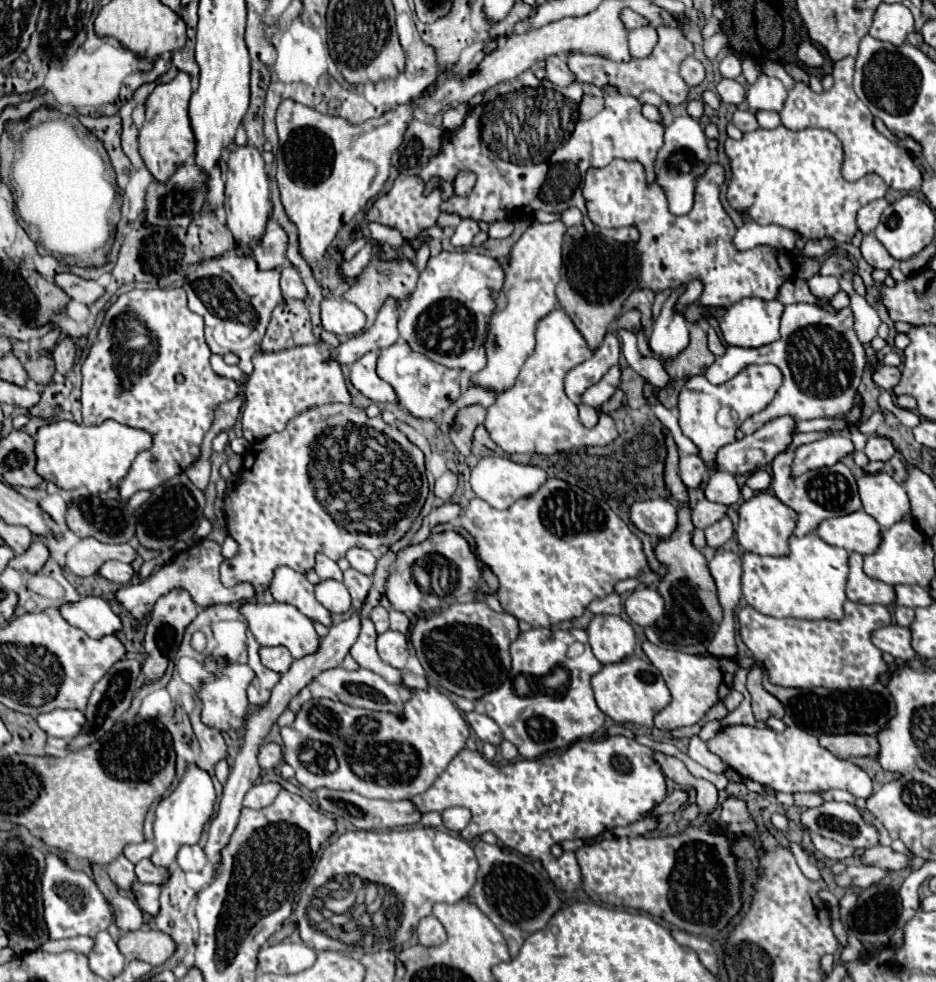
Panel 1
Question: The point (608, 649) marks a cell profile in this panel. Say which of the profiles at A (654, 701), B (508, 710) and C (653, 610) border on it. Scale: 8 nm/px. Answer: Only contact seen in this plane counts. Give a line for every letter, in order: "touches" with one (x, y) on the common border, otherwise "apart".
A: touches (619, 660)
B: touches (591, 649)
C: touches (630, 620)

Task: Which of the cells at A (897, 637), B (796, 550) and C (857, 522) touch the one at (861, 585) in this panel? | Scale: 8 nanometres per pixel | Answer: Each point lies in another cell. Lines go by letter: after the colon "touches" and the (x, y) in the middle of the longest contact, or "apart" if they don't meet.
A: apart
B: touches (846, 576)
C: touches (856, 552)

